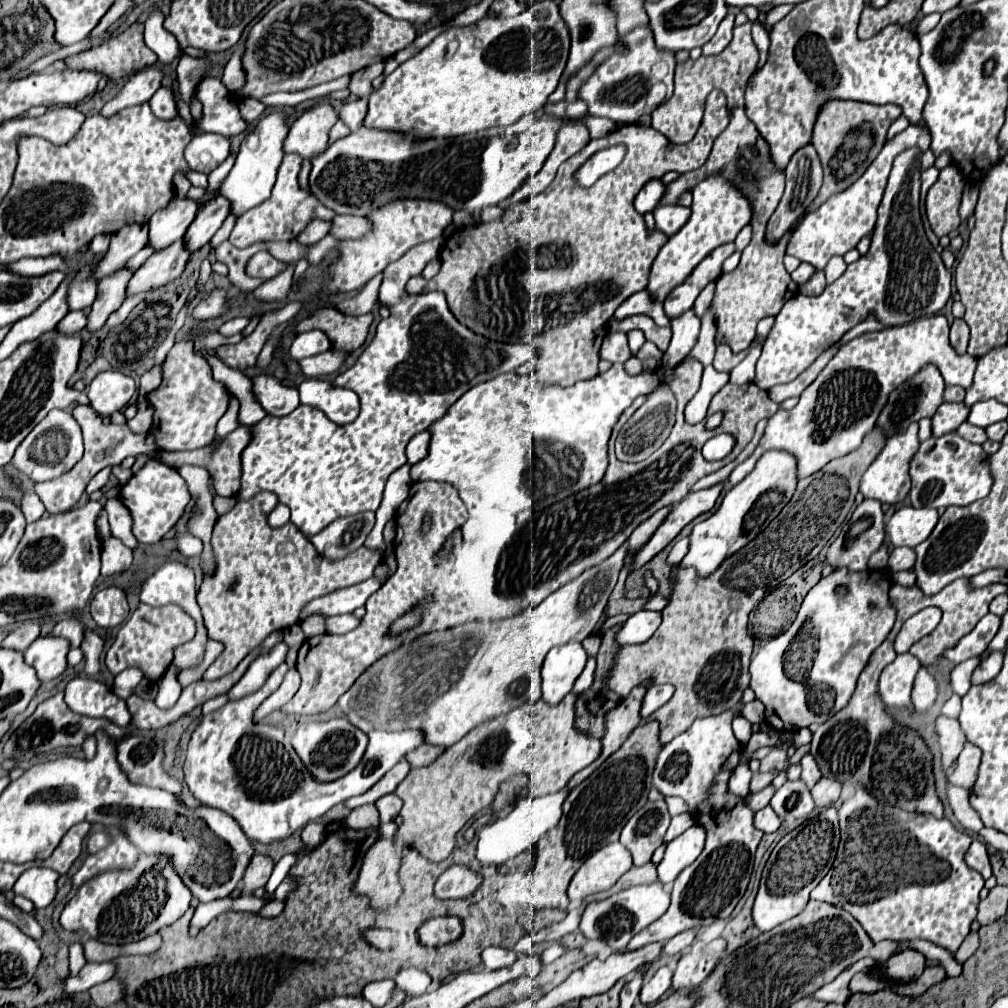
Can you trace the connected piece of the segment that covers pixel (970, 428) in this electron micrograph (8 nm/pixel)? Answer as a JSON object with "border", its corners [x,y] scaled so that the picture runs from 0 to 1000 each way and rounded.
{"border":[[[955,419],[955,421],[951,423],[949,431],[951,431],[951,433],[955,433],[957,437],[965,438],[965,440],[975,440],[975,438],[979,437],[979,431],[977,431],[977,427],[975,427],[975,425],[969,425],[969,423],[961,421],[961,419]]]}

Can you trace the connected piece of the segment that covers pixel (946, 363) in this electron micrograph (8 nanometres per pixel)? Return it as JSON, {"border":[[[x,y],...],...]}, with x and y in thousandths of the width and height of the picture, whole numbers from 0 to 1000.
{"border":[[[928,312],[928,313],[922,313],[922,315],[910,315],[908,319],[902,319],[898,323],[876,325],[876,327],[866,329],[866,331],[860,329],[860,331],[844,337],[818,363],[818,367],[811,373],[811,377],[803,385],[797,387],[797,391],[793,395],[793,401],[787,407],[773,405],[771,411],[763,415],[759,431],[753,437],[749,448],[725,468],[723,482],[729,482],[731,478],[735,478],[747,466],[753,452],[761,446],[781,446],[781,448],[785,448],[791,454],[793,474],[801,474],[801,472],[809,470],[811,466],[814,466],[820,458],[842,450],[844,446],[848,446],[854,440],[856,433],[868,423],[870,413],[874,411],[882,389],[888,387],[888,383],[896,381],[900,375],[908,373],[920,359],[934,365],[938,381],[951,381],[955,385],[961,385],[963,379],[965,379],[967,355],[961,353],[961,351],[949,351],[945,347],[945,343],[941,341],[941,321],[939,321],[939,315],[936,312]]]}

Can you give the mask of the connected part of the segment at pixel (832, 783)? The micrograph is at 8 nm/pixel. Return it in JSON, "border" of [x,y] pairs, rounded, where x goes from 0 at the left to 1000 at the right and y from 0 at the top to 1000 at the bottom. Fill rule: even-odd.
{"border":[[[814,772],[814,774],[807,780],[805,788],[807,788],[809,800],[820,802],[820,800],[824,800],[824,798],[830,796],[830,792],[832,792],[832,788],[834,788],[834,778],[832,778],[830,774],[824,774],[824,772]]]}

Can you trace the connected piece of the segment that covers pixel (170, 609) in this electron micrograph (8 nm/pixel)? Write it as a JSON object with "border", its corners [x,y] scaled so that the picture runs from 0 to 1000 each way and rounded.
{"border":[[[138,599],[138,603],[120,621],[112,641],[106,647],[104,659],[110,665],[110,669],[118,669],[124,663],[134,661],[140,663],[148,675],[156,675],[172,657],[172,645],[184,639],[184,635],[189,635],[191,631],[193,631],[193,615],[178,601],[168,599],[160,603],[150,603],[146,599]]]}

